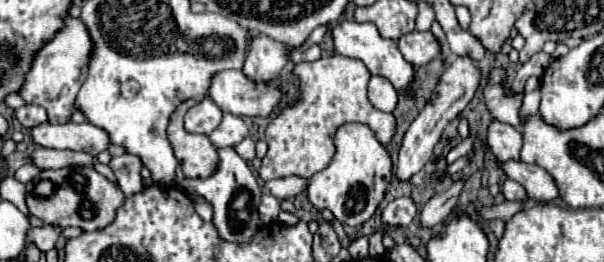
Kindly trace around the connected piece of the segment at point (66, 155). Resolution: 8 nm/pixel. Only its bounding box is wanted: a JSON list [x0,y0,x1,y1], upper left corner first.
[32,148,94,170]

